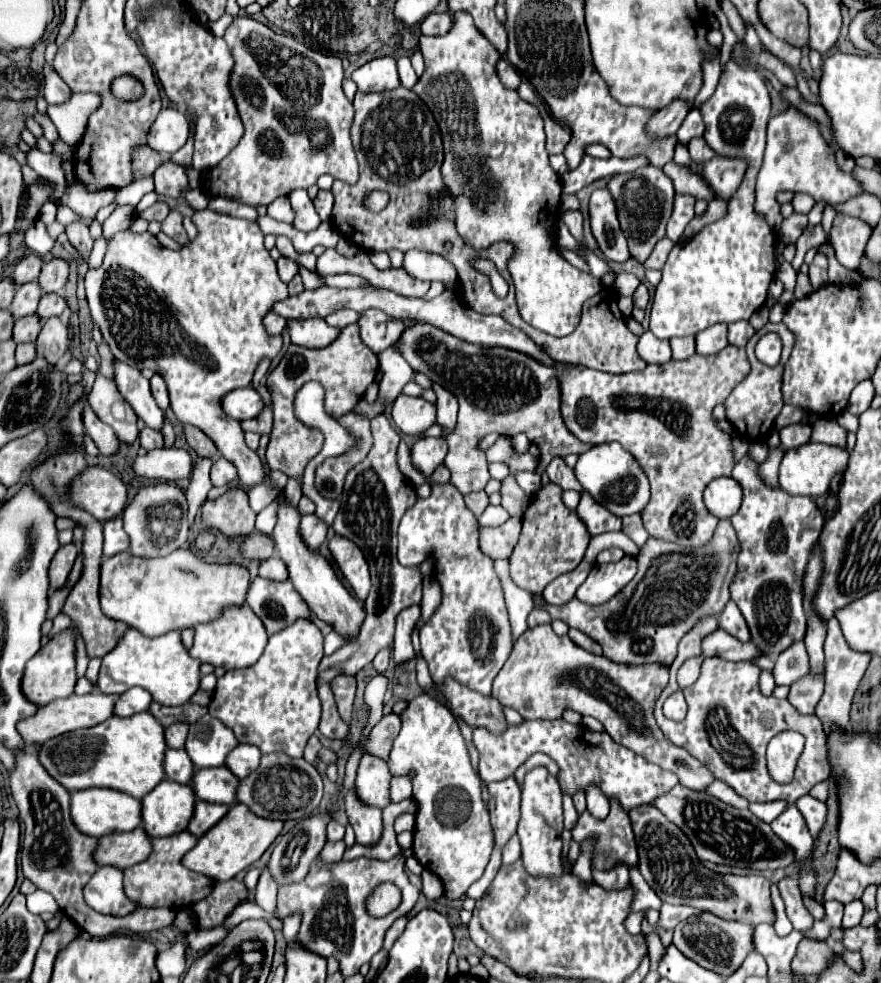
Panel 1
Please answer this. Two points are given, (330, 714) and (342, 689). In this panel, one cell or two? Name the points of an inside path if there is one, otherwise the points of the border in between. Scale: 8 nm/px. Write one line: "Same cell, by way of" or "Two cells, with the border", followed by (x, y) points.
Two cells, with the border (330, 684), (331, 689), (333, 690), (333, 695), (338, 707), (338, 711), (341, 715), (341, 719), (343, 719), (345, 723), (349, 724)

